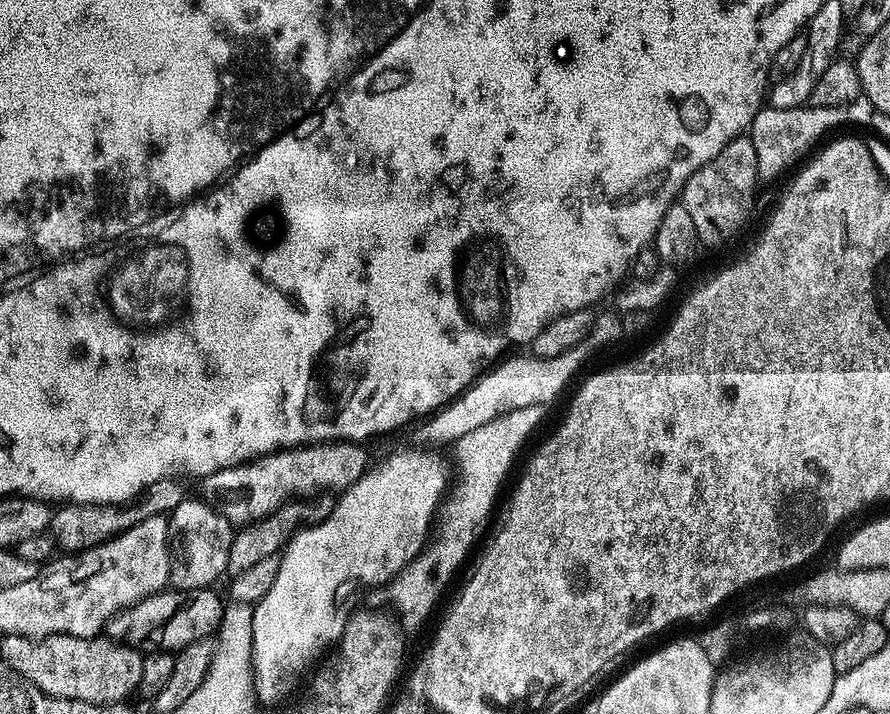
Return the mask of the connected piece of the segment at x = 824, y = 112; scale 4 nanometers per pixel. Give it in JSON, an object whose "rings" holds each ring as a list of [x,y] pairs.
{"rings":[[[771,106],[761,107],[752,119],[750,135],[754,142],[754,154],[758,158],[757,177],[761,181],[780,176],[819,136],[824,136],[835,124],[845,123],[846,112],[843,107],[814,108],[805,106],[782,110]]]}

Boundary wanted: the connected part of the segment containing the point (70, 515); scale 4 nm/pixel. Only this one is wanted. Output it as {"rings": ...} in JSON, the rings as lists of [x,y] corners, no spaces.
{"rings":[[[167,476],[158,482],[150,482],[137,496],[123,500],[117,504],[73,504],[65,503],[62,508],[53,511],[50,535],[57,549],[65,548],[68,554],[79,554],[88,548],[95,548],[97,544],[113,536],[130,530],[138,522],[146,522],[146,518],[154,518],[171,514],[186,498],[186,492],[179,479]]]}

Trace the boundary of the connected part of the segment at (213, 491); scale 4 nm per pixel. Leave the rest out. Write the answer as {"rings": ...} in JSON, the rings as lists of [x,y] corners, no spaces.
{"rings":[[[321,442],[305,444],[299,448],[281,448],[268,456],[258,456],[233,468],[223,468],[214,474],[203,477],[203,495],[233,526],[253,524],[256,520],[266,518],[272,512],[278,511],[282,505],[297,498],[308,498],[313,494],[329,490],[343,490],[358,483],[369,469],[367,447],[356,442]]]}

